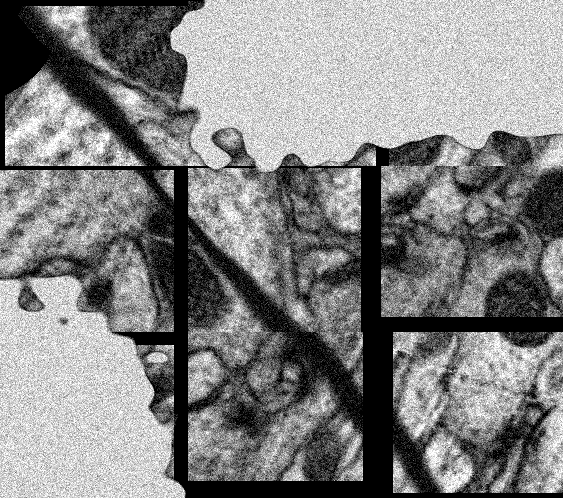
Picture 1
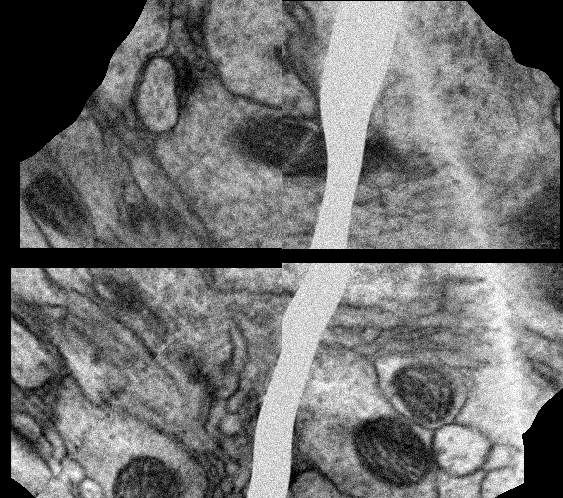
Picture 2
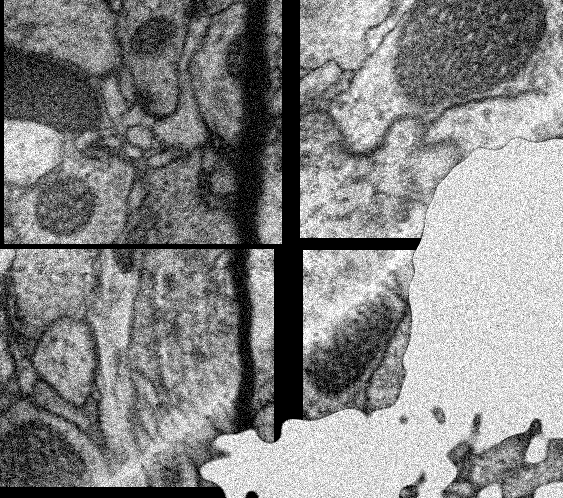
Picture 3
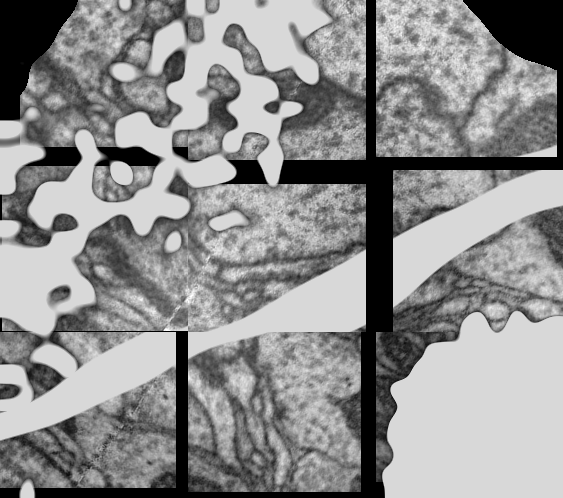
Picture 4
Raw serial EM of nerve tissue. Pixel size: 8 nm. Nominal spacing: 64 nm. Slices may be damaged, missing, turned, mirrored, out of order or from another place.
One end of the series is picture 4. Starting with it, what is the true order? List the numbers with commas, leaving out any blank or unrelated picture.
4, 2, 1, 3

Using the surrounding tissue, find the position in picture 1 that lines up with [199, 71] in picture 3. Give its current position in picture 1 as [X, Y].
[457, 164]

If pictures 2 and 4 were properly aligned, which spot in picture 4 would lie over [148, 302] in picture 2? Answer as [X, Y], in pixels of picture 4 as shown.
[146, 277]

